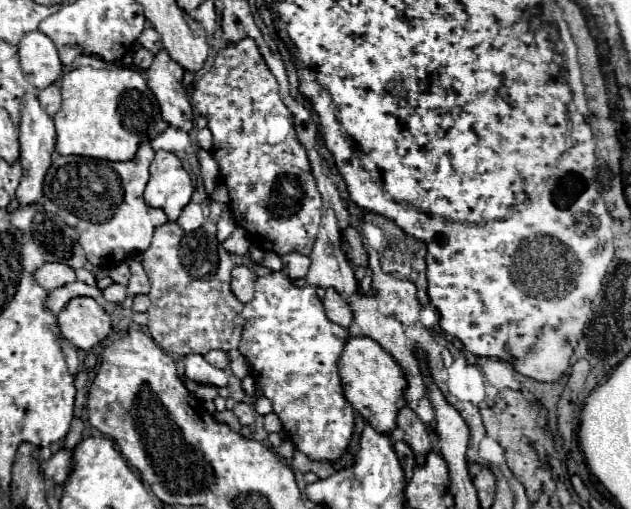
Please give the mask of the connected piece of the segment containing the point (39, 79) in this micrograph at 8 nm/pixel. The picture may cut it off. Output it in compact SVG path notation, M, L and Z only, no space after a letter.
M40 31L24 35L18 43L18 59L22 73L30 85L44 89L62 75L62 63L50 37Z

